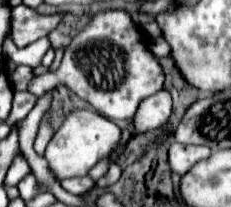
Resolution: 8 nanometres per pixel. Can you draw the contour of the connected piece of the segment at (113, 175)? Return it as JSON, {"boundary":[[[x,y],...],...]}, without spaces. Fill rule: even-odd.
{"boundary":[[[112,164],[112,166],[110,166],[110,170],[108,170],[108,174],[104,176],[104,180],[102,180],[100,184],[96,184],[96,186],[98,186],[98,188],[102,188],[102,190],[104,190],[104,188],[108,188],[108,186],[112,186],[112,184],[120,178],[120,174],[122,174],[122,168],[120,168],[118,164]]]}

